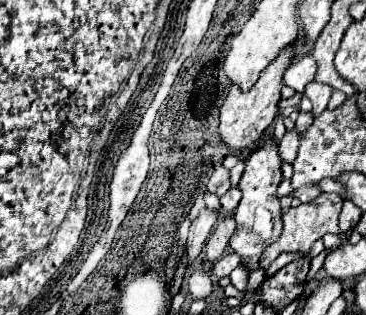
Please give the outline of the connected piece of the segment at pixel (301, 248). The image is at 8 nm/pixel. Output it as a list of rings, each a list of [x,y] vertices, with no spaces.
[[[322,193],[320,197],[316,197],[312,203],[304,203],[298,207],[290,207],[282,219],[284,219],[284,231],[280,235],[280,239],[268,247],[268,251],[264,251],[264,255],[260,258],[260,267],[267,269],[268,265],[282,253],[282,251],[294,251],[294,253],[308,253],[312,243],[318,241],[322,235],[326,233],[334,233],[340,235],[338,229],[338,215],[342,209],[342,201],[340,195],[334,193]]]

